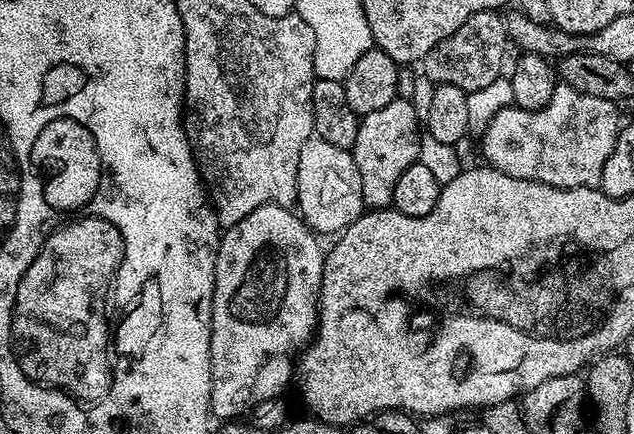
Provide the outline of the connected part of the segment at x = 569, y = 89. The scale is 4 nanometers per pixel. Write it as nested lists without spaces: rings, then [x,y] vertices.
[[[559,83],[544,107],[536,111],[509,107],[492,118],[480,135],[483,162],[491,169],[504,171],[504,175],[561,189],[601,186],[602,168],[618,138],[618,109],[615,102],[584,95],[571,85]]]

